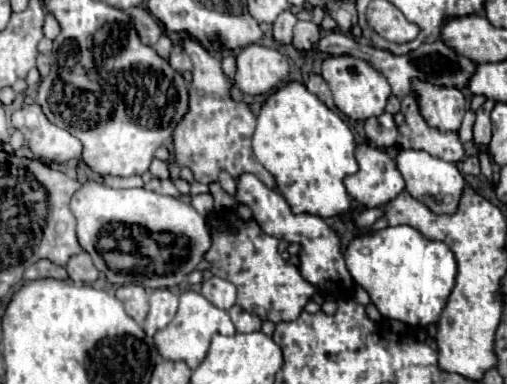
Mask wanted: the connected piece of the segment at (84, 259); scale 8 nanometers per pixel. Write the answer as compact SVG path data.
M85 250L75 254L67 262L67 272L69 272L69 278L73 282L81 282L81 284L93 284L99 278L99 272L93 266L93 260L91 260L91 256Z

